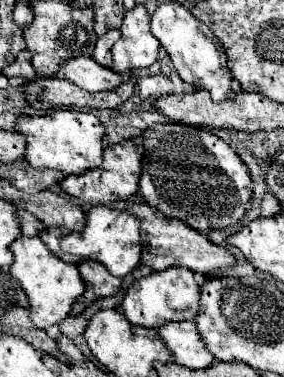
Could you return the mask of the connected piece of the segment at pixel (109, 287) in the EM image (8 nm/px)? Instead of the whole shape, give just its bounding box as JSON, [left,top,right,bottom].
[72,261,122,315]

